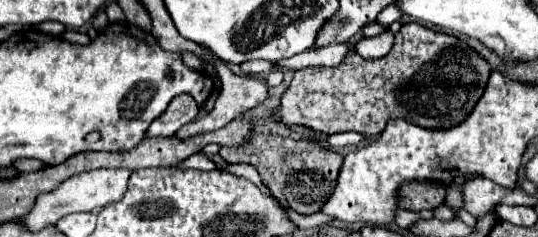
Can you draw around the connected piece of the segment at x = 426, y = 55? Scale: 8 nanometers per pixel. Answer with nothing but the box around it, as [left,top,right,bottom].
[280,22,490,138]

